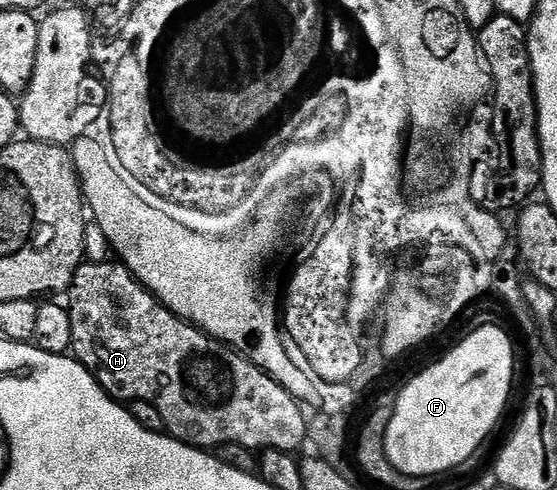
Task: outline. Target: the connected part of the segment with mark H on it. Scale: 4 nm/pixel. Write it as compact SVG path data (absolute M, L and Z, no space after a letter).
M106 261L103 263L82 262L78 267L73 283L67 292L67 306L69 316L71 317L71 337L73 345L72 354L77 362L82 363L90 373L97 379L97 384L108 395L112 395L118 401L147 401L151 405L155 405L155 409L159 409L159 413L163 416L165 422L165 431L172 438L179 440L181 443L187 443L191 447L198 449L216 449L222 447L224 443L234 443L235 445L247 445L254 449L279 449L290 453L296 452L296 447L306 442L307 439L307 415L304 415L302 404L294 399L291 393L287 393L287 389L283 389L283 385L279 385L279 381L275 381L270 375L258 369L255 364L246 359L244 355L234 351L233 348L225 346L217 339L212 339L210 335L200 331L198 327L192 323L186 323L184 319L180 319L175 313L171 313L155 298L152 293L127 268L117 261Z

